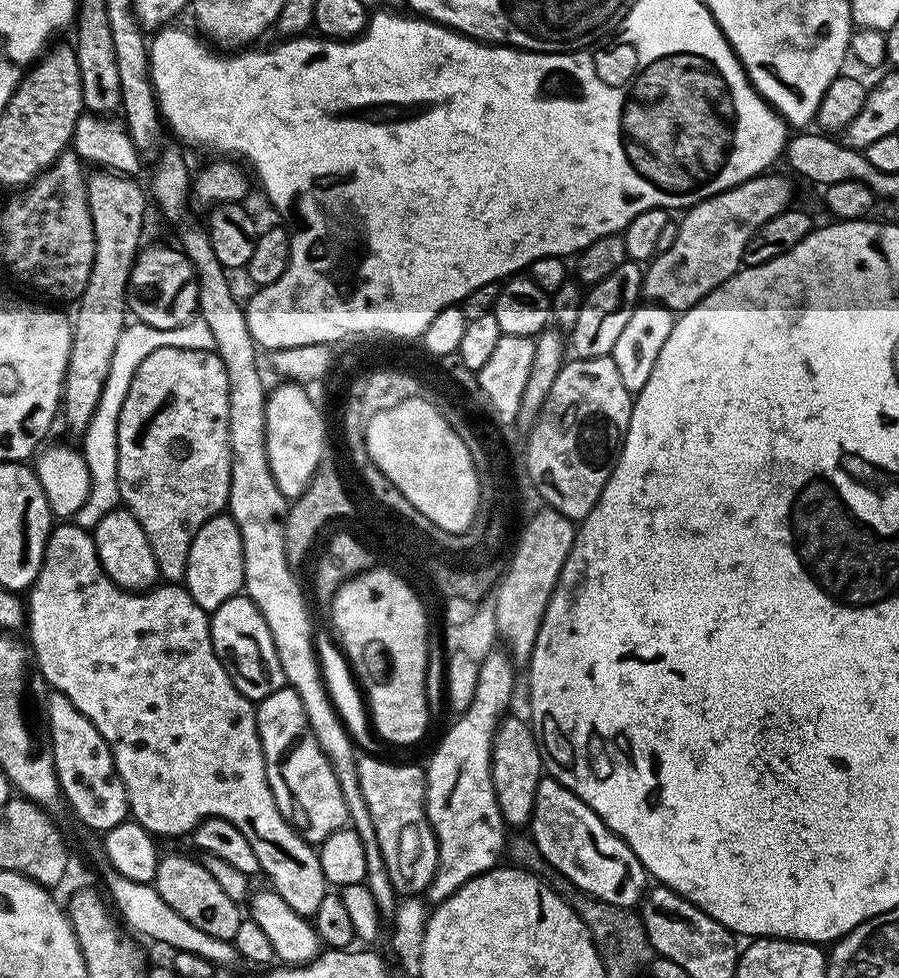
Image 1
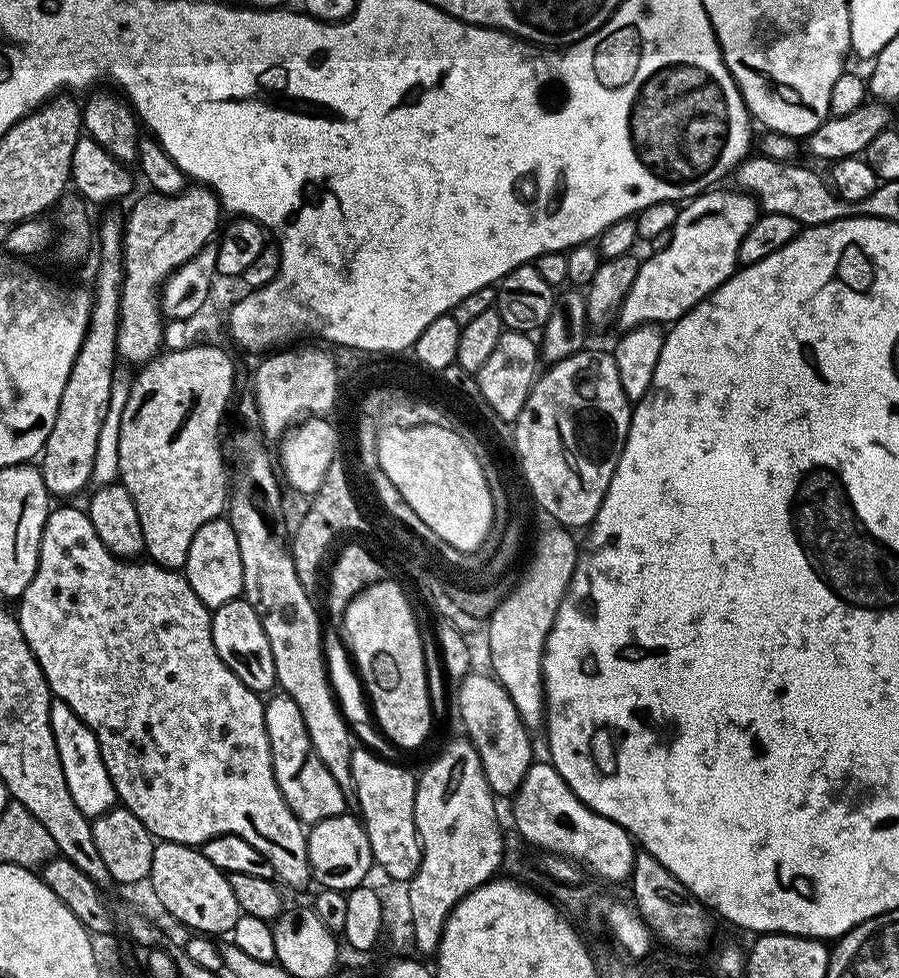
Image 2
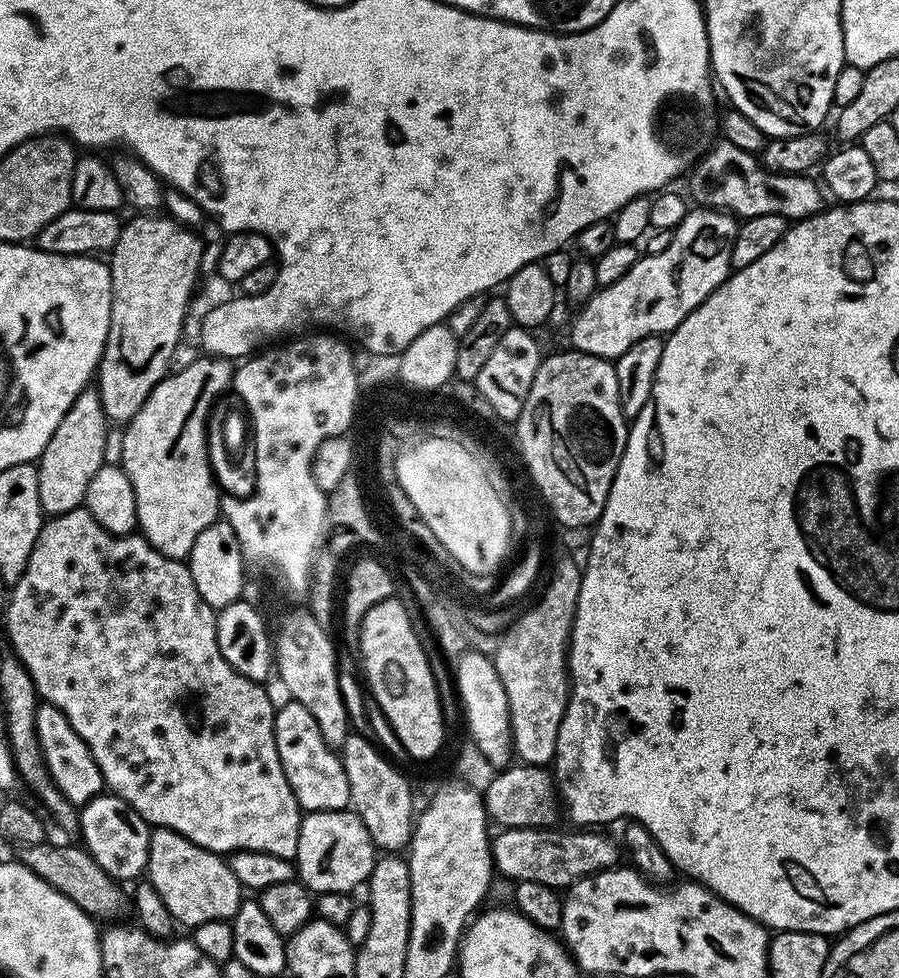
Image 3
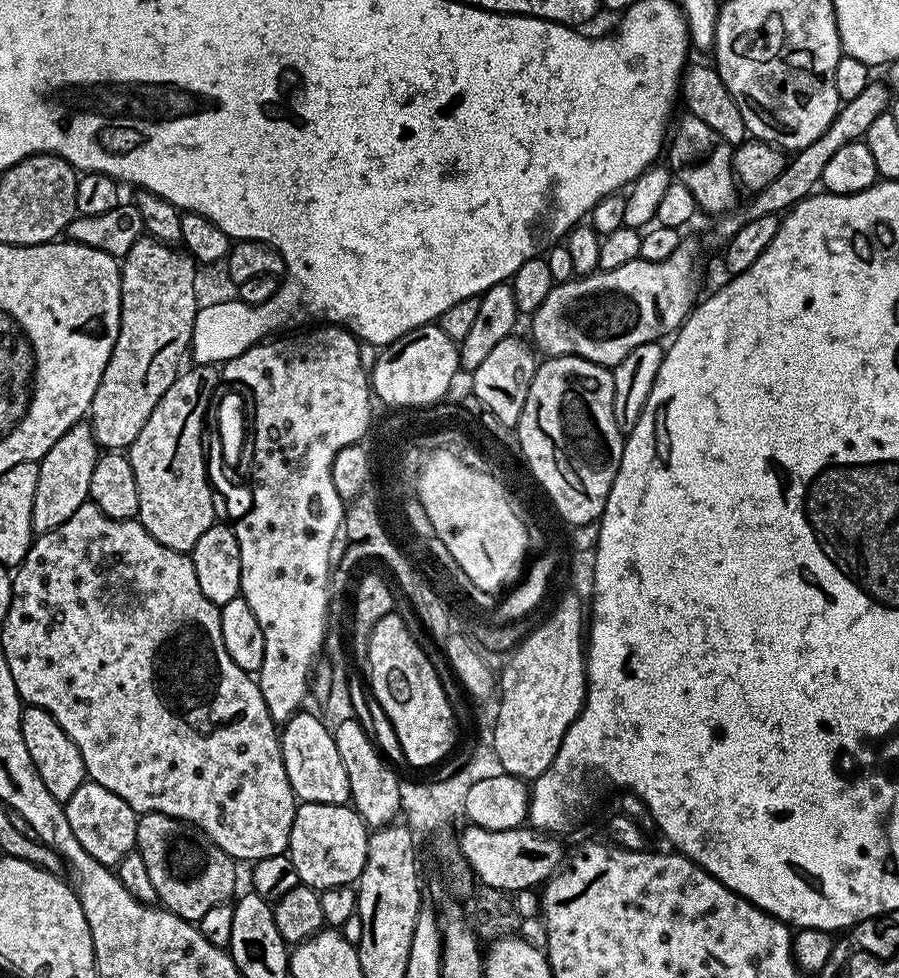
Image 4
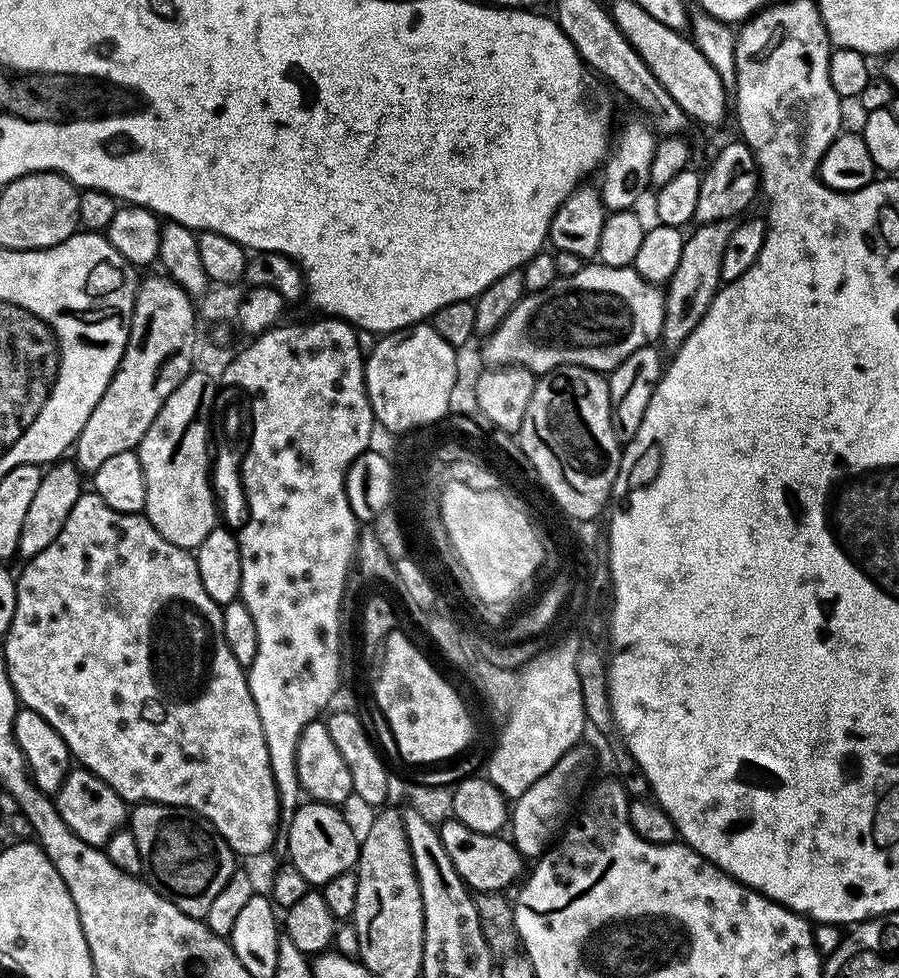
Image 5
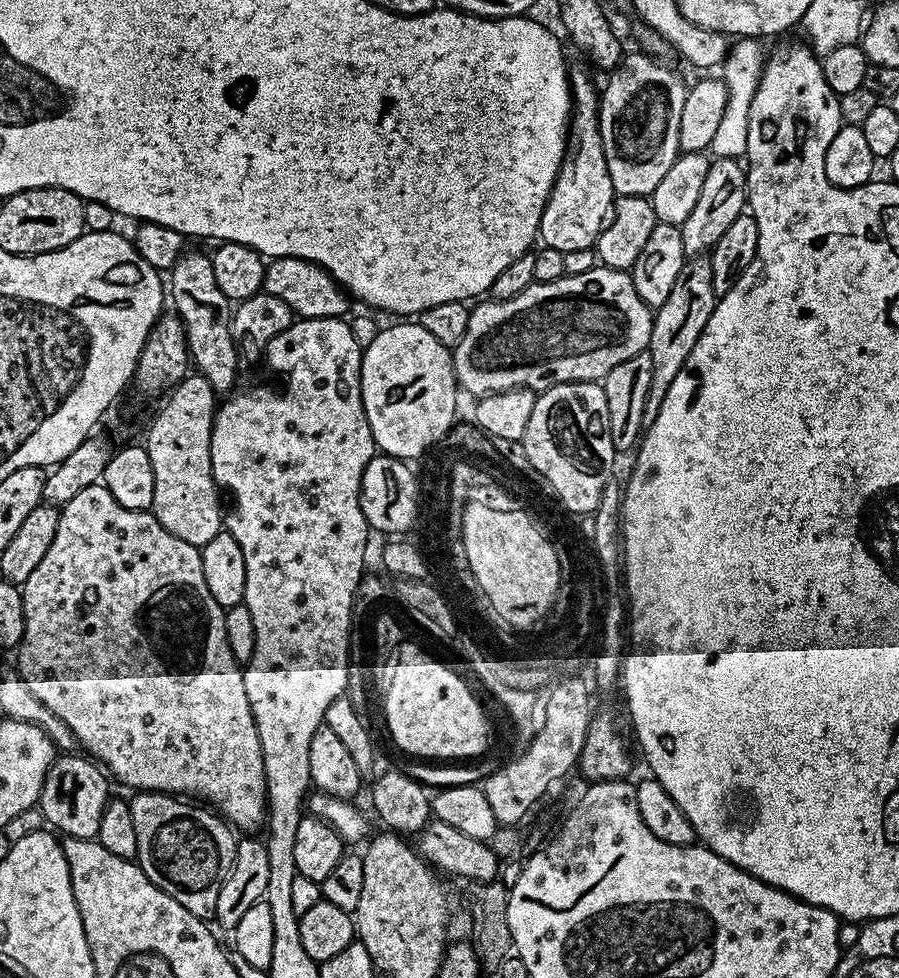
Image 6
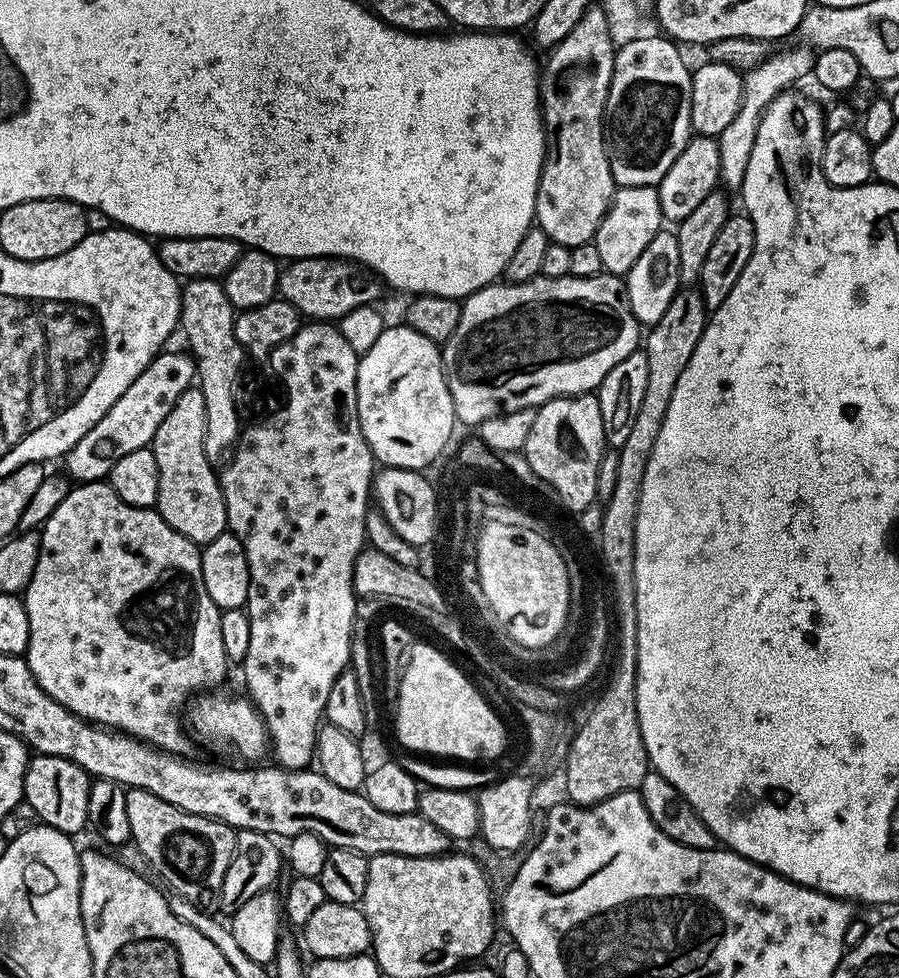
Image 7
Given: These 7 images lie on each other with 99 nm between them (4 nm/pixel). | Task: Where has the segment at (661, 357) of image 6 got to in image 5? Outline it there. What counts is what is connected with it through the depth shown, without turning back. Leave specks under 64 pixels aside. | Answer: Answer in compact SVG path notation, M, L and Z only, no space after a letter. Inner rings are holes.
M735 219L719 220L709 224L693 227L684 237L682 256L677 269L666 283L664 292L664 321L659 339L664 340L663 347L675 350L694 334L694 326L702 322L710 302L722 287L722 250L726 250L726 242L730 242L730 234L734 234L737 221Z

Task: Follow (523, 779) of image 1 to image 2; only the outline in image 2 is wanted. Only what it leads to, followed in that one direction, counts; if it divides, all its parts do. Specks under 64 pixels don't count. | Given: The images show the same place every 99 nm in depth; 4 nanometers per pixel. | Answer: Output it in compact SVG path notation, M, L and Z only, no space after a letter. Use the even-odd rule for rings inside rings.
M470 671L458 682L457 688L458 710L467 730L465 733L478 750L487 784L497 797L515 795L526 770L534 762L529 729L522 722L513 700L494 676Z

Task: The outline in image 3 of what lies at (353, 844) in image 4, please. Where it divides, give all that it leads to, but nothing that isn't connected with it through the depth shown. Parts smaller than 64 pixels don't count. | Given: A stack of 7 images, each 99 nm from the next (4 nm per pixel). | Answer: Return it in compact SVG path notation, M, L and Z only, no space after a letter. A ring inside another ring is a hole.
M310 812L301 819L294 868L313 893L356 890L367 881L377 859L378 849L355 812Z

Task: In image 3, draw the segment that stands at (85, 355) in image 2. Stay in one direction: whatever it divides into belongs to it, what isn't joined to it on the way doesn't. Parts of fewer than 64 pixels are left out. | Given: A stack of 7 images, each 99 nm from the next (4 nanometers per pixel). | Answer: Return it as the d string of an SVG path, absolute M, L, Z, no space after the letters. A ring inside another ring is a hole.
M92 386L82 389L74 398L70 410L66 410L62 422L58 422L58 430L54 430L50 442L46 442L44 453L38 461L38 498L40 511L45 517L61 516L83 505L90 478L94 478L94 474L98 474L100 467L105 464L109 431L110 421L102 410L99 391Z

